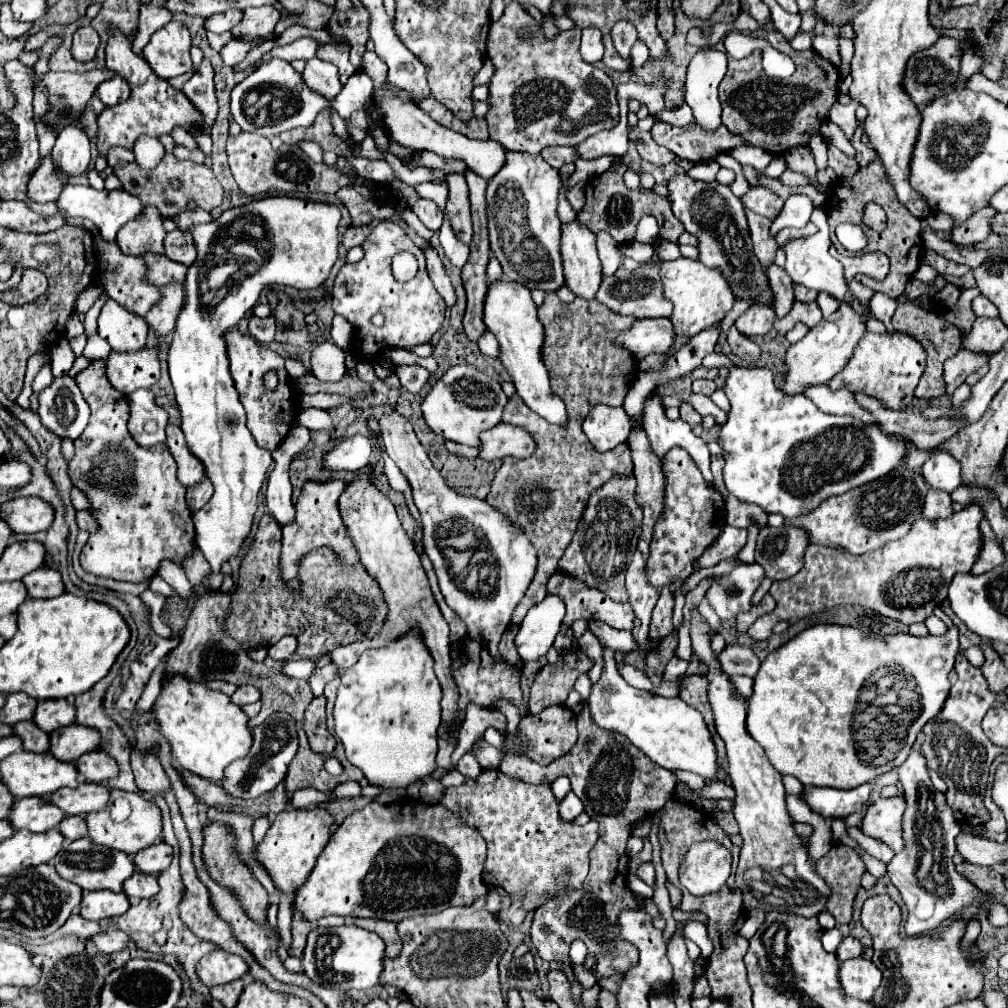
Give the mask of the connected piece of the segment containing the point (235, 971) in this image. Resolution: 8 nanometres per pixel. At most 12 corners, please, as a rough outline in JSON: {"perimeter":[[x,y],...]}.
{"perimeter":[[214,949],[196,973],[206,987],[244,977],[240,955]]}

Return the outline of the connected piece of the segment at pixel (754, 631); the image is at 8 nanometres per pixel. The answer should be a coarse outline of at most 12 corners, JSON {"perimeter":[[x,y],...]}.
{"perimeter":[[984,509],[916,519],[880,551],[810,545],[772,583],[778,621],[854,603],[924,623],[970,571]]}

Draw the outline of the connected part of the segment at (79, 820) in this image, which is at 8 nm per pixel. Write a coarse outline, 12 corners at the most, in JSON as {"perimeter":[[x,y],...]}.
{"perimeter":[[64,817],[58,825],[68,839],[88,835],[84,817]]}

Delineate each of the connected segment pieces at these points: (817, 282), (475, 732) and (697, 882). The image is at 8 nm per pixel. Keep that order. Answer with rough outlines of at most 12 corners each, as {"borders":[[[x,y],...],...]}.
{"borders":[[[815,207],[816,235],[782,245],[786,273],[808,289],[850,297],[840,261],[828,253],[826,213]],[[468,707],[452,767],[488,727],[506,731],[506,717],[498,711]],[[694,843],[680,883],[696,897],[720,891],[728,879],[728,849]]]}

